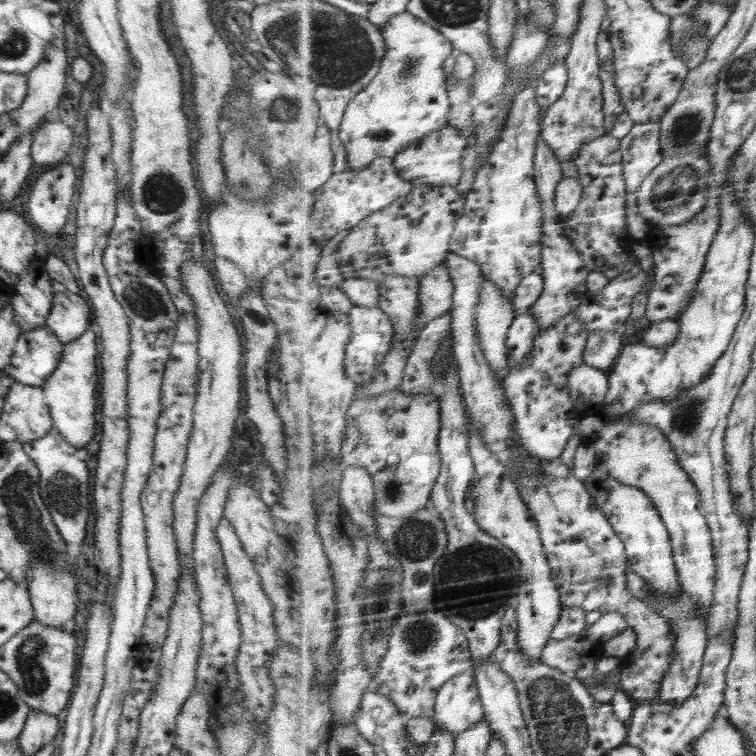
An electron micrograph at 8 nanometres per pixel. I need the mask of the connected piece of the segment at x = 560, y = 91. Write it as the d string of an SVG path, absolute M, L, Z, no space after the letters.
M566 61L556 63L546 72L537 90L537 101L544 112L547 112L565 95L569 82L570 67Z

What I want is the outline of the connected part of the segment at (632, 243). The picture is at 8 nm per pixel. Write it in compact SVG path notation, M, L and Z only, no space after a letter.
M606 134L585 144L574 155L579 169L579 179L584 185L580 206L570 216L564 216L566 233L574 247L584 257L590 273L604 273L612 280L639 266L639 258L634 252L638 240L630 233L627 204L629 190L625 179L623 156L620 154L621 140Z

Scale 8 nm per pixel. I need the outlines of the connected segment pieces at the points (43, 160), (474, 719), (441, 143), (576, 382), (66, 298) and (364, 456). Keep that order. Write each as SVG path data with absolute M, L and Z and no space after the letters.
M59 118L42 123L32 135L30 155L35 166L54 166L62 162L73 146L73 129Z
M466 671L446 683L437 698L437 729L460 737L486 719L476 674Z
M454 126L442 127L395 156L395 167L404 180L432 186L458 186L465 175L463 160L469 143L466 134Z
M584 363L570 377L570 391L576 408L590 409L601 407L609 394L610 376L607 370Z
M68 290L55 293L45 325L60 342L77 339L93 323L93 310L82 296Z
M402 388L382 396L358 399L348 411L349 425L344 435L342 464L361 464L372 474L377 497L376 508L386 516L414 516L431 504L443 467L441 432L444 424L441 400L437 395L408 396Z

